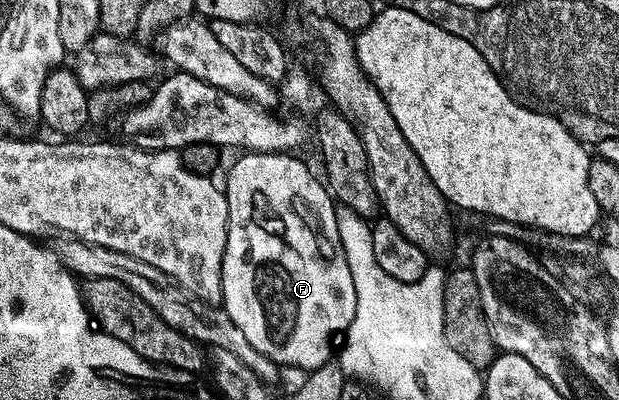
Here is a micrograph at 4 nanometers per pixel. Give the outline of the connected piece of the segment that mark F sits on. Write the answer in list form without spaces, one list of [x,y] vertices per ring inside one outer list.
[[[245,152],[237,157],[240,158],[228,169],[228,185],[223,186],[224,195],[228,199],[228,234],[222,259],[222,291],[224,292],[222,308],[228,312],[230,319],[234,319],[234,323],[238,323],[242,335],[246,335],[246,343],[250,343],[250,347],[256,348],[257,351],[262,351],[262,355],[266,355],[277,365],[281,367],[289,365],[292,369],[304,369],[303,371],[316,370],[333,356],[332,336],[335,333],[343,334],[347,330],[356,310],[354,275],[350,275],[350,263],[346,263],[346,251],[342,251],[342,243],[338,235],[337,206],[325,182],[317,174],[316,178],[308,170],[307,163],[299,161],[299,156],[291,153]]]

